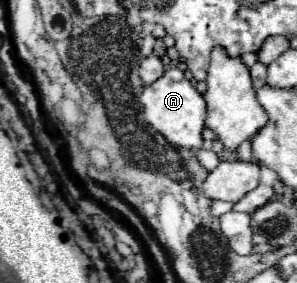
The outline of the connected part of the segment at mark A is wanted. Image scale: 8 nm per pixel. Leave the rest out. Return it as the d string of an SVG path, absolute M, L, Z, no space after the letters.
M178 67L168 69L158 81L144 87L140 101L144 107L144 119L152 125L154 131L162 133L170 145L186 149L202 147L202 131L206 129L204 121L208 117L208 105L204 95L186 79L184 71Z

